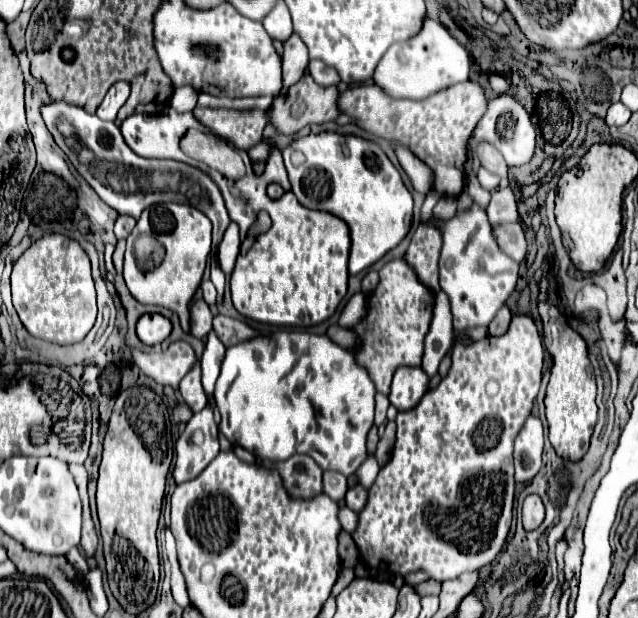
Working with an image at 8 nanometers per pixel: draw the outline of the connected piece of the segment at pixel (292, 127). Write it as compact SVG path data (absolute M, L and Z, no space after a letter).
M309 74L289 88L281 106L271 106L271 122L279 134L297 134L309 124L323 124L335 120L341 112L337 108L337 88L319 86Z

